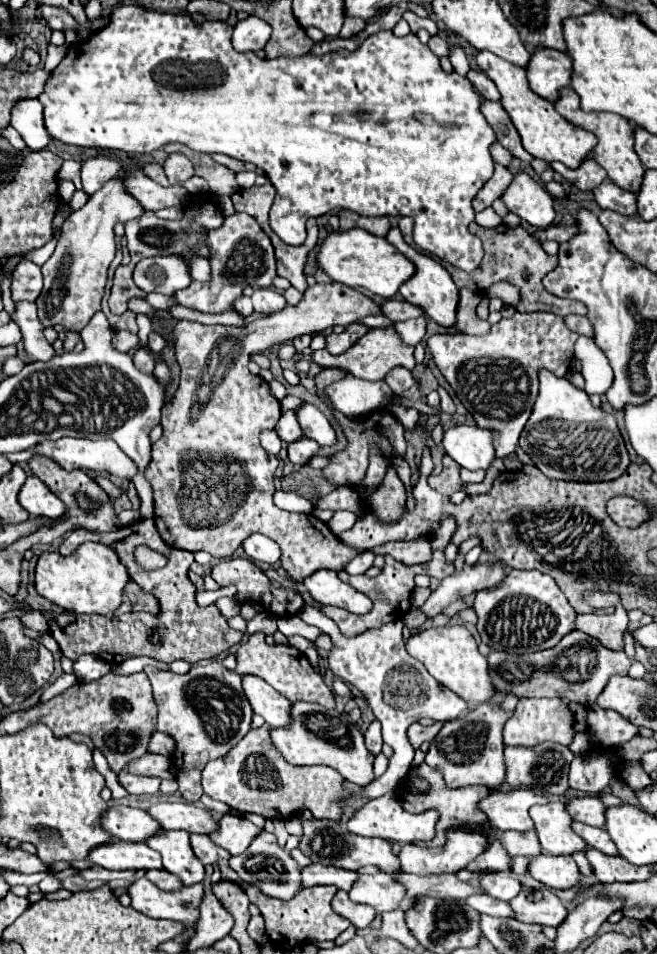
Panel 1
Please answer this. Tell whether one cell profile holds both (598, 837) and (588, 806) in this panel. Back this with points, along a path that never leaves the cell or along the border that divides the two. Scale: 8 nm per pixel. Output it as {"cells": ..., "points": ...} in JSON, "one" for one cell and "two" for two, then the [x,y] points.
{"cells":"two","points":[[575,821],[583,822],[584,824],[595,826],[596,828],[605,828]]}

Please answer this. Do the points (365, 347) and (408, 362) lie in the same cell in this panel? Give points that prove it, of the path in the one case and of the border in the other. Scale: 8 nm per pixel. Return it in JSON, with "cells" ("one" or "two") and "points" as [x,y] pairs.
{"cells":"one","points":[[386,350]]}

